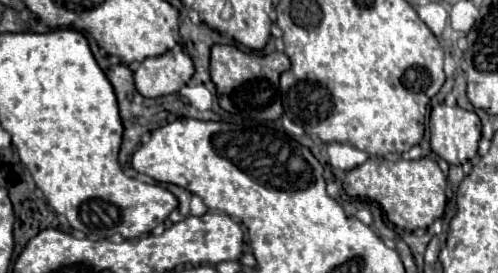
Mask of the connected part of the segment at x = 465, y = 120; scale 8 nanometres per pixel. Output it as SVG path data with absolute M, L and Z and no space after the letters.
M440 103L430 113L431 150L450 165L462 165L476 157L480 127L480 119L474 111Z

